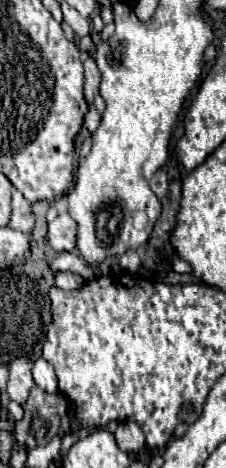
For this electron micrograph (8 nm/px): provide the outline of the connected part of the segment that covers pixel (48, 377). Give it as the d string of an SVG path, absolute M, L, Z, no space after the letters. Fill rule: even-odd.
M40 358L40 360L34 362L32 374L34 374L34 382L36 382L42 390L46 390L46 392L50 392L50 394L58 394L58 378L56 378L56 374L54 374L52 364L48 364L46 360Z

